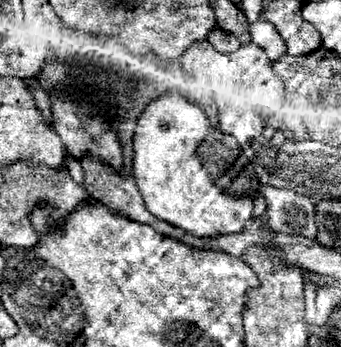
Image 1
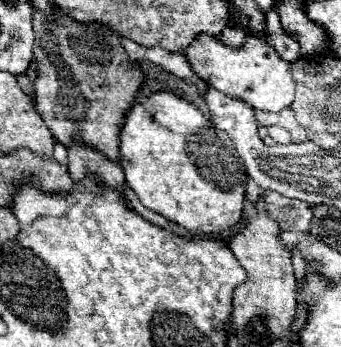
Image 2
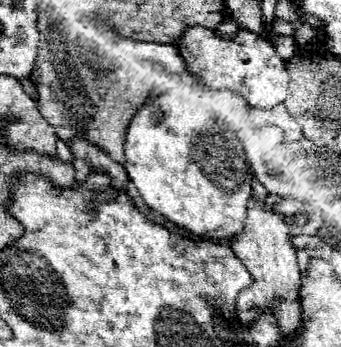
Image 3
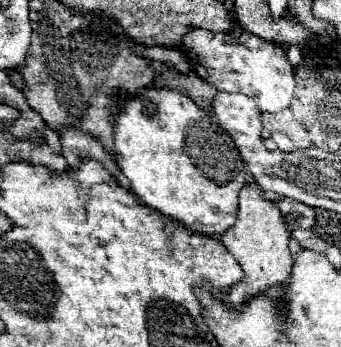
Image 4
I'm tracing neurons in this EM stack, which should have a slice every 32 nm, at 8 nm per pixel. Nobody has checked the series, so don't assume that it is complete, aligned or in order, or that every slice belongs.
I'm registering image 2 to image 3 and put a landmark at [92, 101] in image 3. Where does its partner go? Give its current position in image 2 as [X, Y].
[85, 96]

